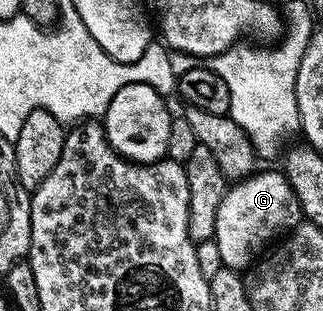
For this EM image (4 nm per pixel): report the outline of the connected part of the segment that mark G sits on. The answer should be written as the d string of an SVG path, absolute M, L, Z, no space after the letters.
M258 170L244 180L231 183L220 202L220 210L216 210L213 240L216 246L220 246L222 267L249 269L267 251L266 243L277 232L285 233L297 228L302 219L298 199L285 172Z

